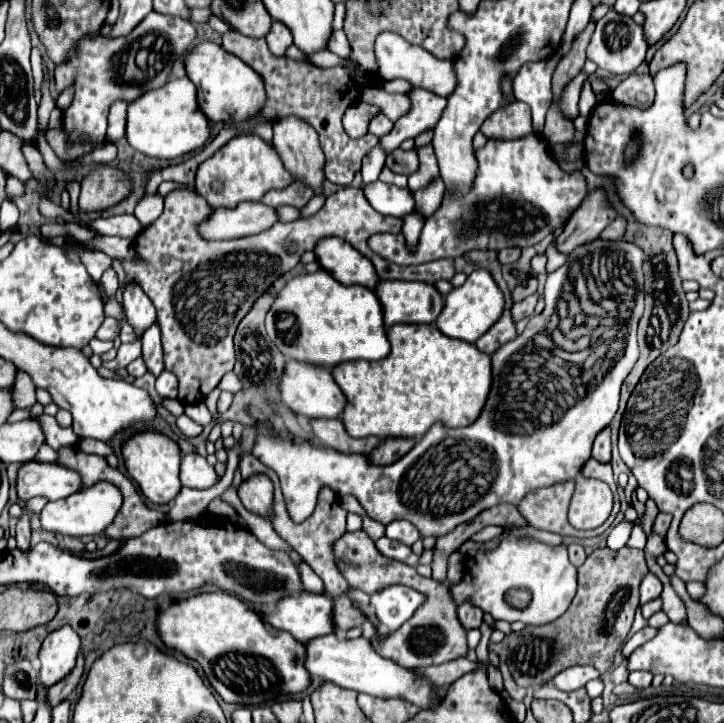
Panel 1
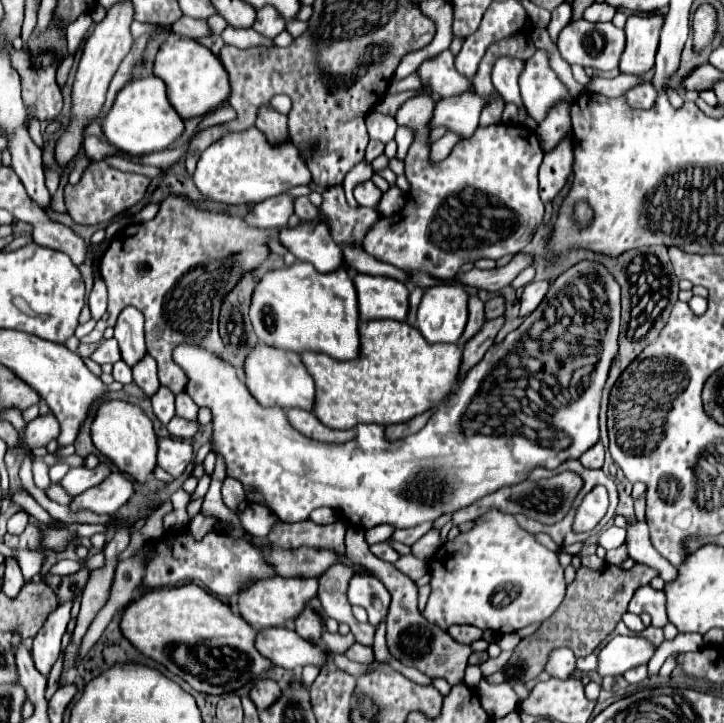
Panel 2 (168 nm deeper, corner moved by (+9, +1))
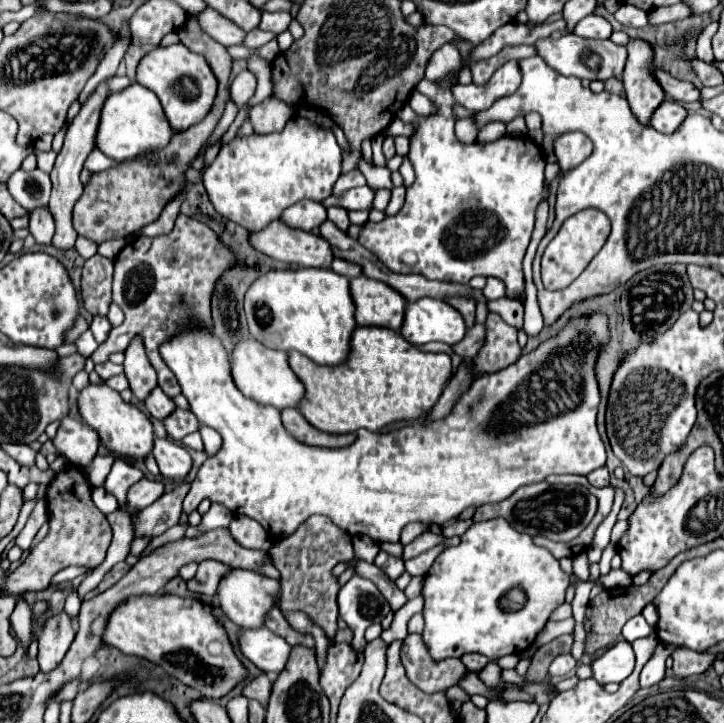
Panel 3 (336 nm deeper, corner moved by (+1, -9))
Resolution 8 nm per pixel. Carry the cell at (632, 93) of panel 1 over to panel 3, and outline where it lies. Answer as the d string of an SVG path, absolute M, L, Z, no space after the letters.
M663 100L663 104L659 104L659 110L655 110L655 116L651 116L651 126L659 132L675 132L685 116L687 112L681 104L673 100Z

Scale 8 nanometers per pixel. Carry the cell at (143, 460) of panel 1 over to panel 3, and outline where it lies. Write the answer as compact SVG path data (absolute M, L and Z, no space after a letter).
M91 384L85 390L79 392L79 412L83 416L83 420L97 430L101 444L111 452L111 454L119 454L119 456L127 456L133 460L143 460L147 454L153 452L153 424L149 420L147 414L143 414L139 408L135 408L129 402L123 402L123 398L119 396L119 392L107 388L105 384Z

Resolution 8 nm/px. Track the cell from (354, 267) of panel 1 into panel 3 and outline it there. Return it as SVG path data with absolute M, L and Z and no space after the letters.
M273 220L261 232L251 234L251 244L273 260L309 268L331 268L335 258L327 240L313 232L289 228L279 220Z

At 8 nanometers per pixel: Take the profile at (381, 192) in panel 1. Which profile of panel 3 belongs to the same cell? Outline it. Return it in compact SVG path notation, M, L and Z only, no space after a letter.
M361 186L361 188L351 188L347 192L343 192L339 198L329 196L327 200L321 200L321 204L327 208L339 206L345 210L371 210L373 198L375 198L375 192L369 186Z

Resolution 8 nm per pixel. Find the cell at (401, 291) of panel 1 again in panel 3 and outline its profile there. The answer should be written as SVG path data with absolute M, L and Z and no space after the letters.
M361 276L351 280L351 296L357 306L355 320L359 326L401 330L407 300L397 290L383 282Z

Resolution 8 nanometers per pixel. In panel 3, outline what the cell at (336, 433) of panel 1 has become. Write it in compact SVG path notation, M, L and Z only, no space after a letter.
M285 408L281 414L283 414L283 426L287 428L287 432L303 444L321 446L321 448L345 448L355 442L355 434L327 434L317 430L295 408Z

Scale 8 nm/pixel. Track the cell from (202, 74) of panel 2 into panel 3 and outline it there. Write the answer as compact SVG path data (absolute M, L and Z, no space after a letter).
M171 44L165 48L155 48L151 50L137 68L137 82L153 90L159 100L163 110L167 112L167 120L175 132L187 130L189 126L199 124L203 116L211 110L211 104L215 102L219 82L215 80L215 74L211 72L211 66L203 56L197 52L191 52L183 44Z

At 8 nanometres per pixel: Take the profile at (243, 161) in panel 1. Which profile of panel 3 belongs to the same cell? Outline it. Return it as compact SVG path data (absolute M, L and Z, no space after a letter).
M297 116L283 132L233 138L221 146L215 162L205 170L203 184L215 210L249 232L259 232L285 208L299 200L323 200L341 174L341 148L333 132Z

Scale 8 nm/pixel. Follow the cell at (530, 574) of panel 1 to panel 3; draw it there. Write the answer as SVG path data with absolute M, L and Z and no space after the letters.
M503 518L473 524L463 536L459 546L445 548L433 562L425 576L425 630L423 642L427 644L433 660L449 656L461 658L467 652L485 654L489 660L527 650L553 610L565 602L569 576L561 570L559 560L545 548L535 546L531 536L517 532Z

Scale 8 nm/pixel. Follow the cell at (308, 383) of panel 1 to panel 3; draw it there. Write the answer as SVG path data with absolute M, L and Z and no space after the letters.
M243 340L235 346L231 354L231 374L237 384L237 388L251 400L263 404L263 406L275 406L279 410L283 408L299 408L305 388L303 382L295 376L287 362L287 352L269 350L257 340Z

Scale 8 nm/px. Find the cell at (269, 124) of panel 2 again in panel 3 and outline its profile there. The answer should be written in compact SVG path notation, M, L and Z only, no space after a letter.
M265 98L261 104L251 108L249 116L255 134L271 134L271 132L281 132L293 114L295 114L293 106L277 98Z

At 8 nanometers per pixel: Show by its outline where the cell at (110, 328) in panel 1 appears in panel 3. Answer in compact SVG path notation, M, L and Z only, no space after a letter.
M89 330L77 340L77 348L79 348L79 354L83 354L83 356L91 356L91 352L97 348L97 342L95 342L95 338L91 336Z

